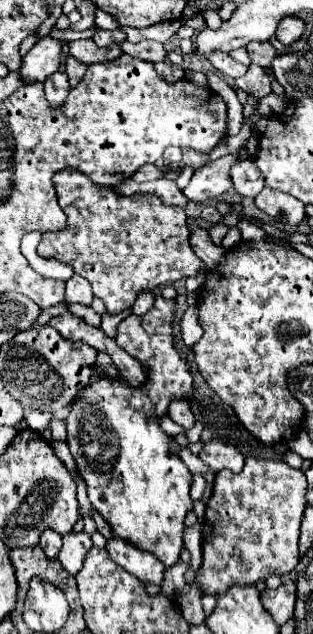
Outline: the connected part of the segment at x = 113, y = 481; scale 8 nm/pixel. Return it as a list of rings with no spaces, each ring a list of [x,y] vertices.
[[[157,296],[155,306],[143,314],[131,314],[117,326],[115,342],[127,350],[133,358],[141,362],[145,368],[145,384],[131,386],[125,378],[117,376],[95,376],[95,380],[85,386],[69,404],[67,424],[67,444],[77,462],[79,474],[87,484],[87,494],[93,508],[111,524],[115,536],[129,540],[133,546],[141,550],[153,552],[165,566],[173,566],[179,560],[183,550],[183,520],[193,510],[193,500],[189,496],[191,490],[191,472],[179,458],[179,454],[171,452],[169,444],[173,438],[161,430],[157,418],[169,416],[171,400],[189,400],[195,394],[193,376],[187,366],[187,360],[181,358],[173,344],[173,322],[175,322],[175,300]]]

